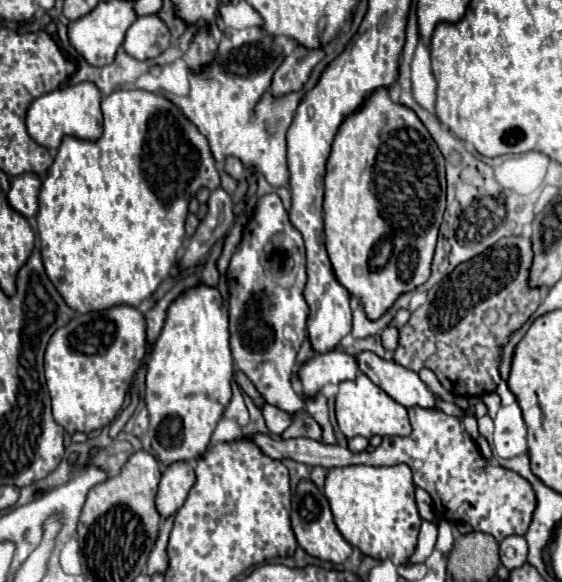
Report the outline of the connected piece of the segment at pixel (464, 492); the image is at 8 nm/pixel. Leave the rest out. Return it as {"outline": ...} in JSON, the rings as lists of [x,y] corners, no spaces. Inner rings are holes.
{"outline":[[[411,406],[409,408],[409,420],[413,426],[413,432],[409,436],[385,436],[381,446],[375,448],[373,452],[359,452],[353,454],[349,448],[343,448],[339,444],[323,444],[311,438],[293,438],[293,440],[273,440],[265,434],[251,434],[253,440],[257,440],[257,444],[261,444],[261,450],[277,460],[285,460],[291,458],[295,462],[303,462],[309,466],[323,466],[323,468],[335,468],[335,466],[351,466],[351,464],[371,464],[371,466],[395,466],[395,464],[407,464],[413,472],[413,482],[415,486],[423,488],[431,500],[433,500],[433,510],[435,516],[439,520],[447,520],[447,522],[465,522],[471,524],[473,530],[477,532],[487,532],[491,536],[495,536],[497,540],[505,540],[507,536],[525,536],[533,512],[537,508],[537,498],[535,492],[531,488],[531,484],[519,476],[517,472],[503,468],[499,464],[493,464],[493,460],[487,460],[479,448],[477,442],[465,432],[461,430],[461,420],[457,416],[447,416],[445,412],[437,410],[437,408],[421,408],[421,406]]]}

